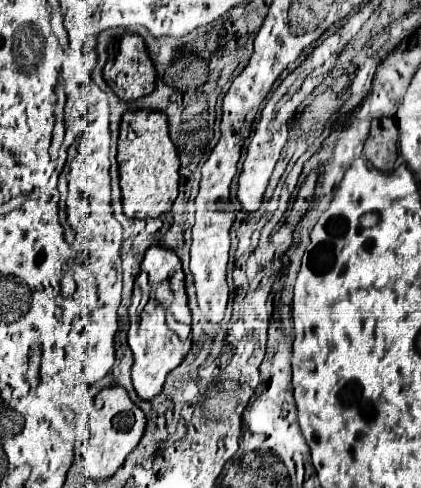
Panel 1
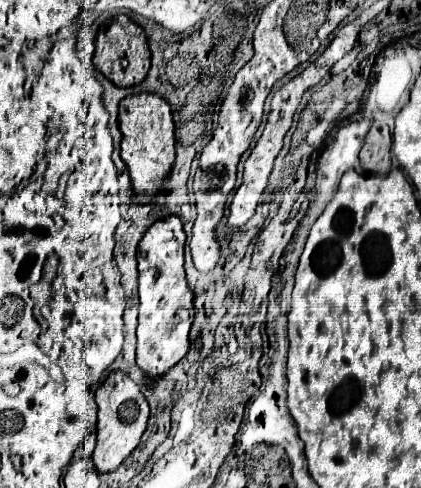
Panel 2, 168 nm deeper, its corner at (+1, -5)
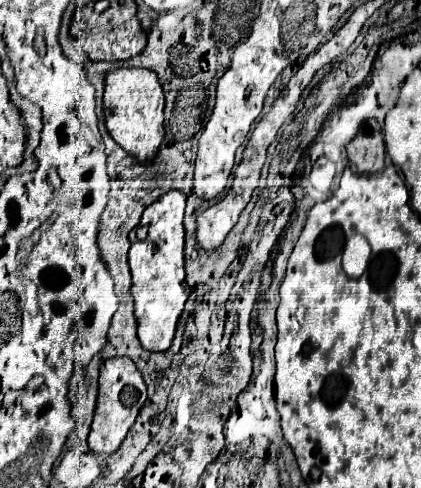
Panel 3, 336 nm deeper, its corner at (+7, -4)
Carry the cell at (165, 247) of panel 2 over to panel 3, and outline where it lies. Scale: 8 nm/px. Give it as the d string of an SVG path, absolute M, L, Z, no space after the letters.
M168 191L146 207L138 227L130 233L128 265L132 271L132 297L138 321L138 339L146 351L168 351L176 323L184 311L190 287L184 281L184 207L186 195Z

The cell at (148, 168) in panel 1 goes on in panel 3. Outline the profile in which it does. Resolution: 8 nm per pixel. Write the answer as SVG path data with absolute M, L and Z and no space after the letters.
M118 69L106 75L104 115L112 139L138 163L148 165L158 155L164 141L164 93L156 73L148 69Z

